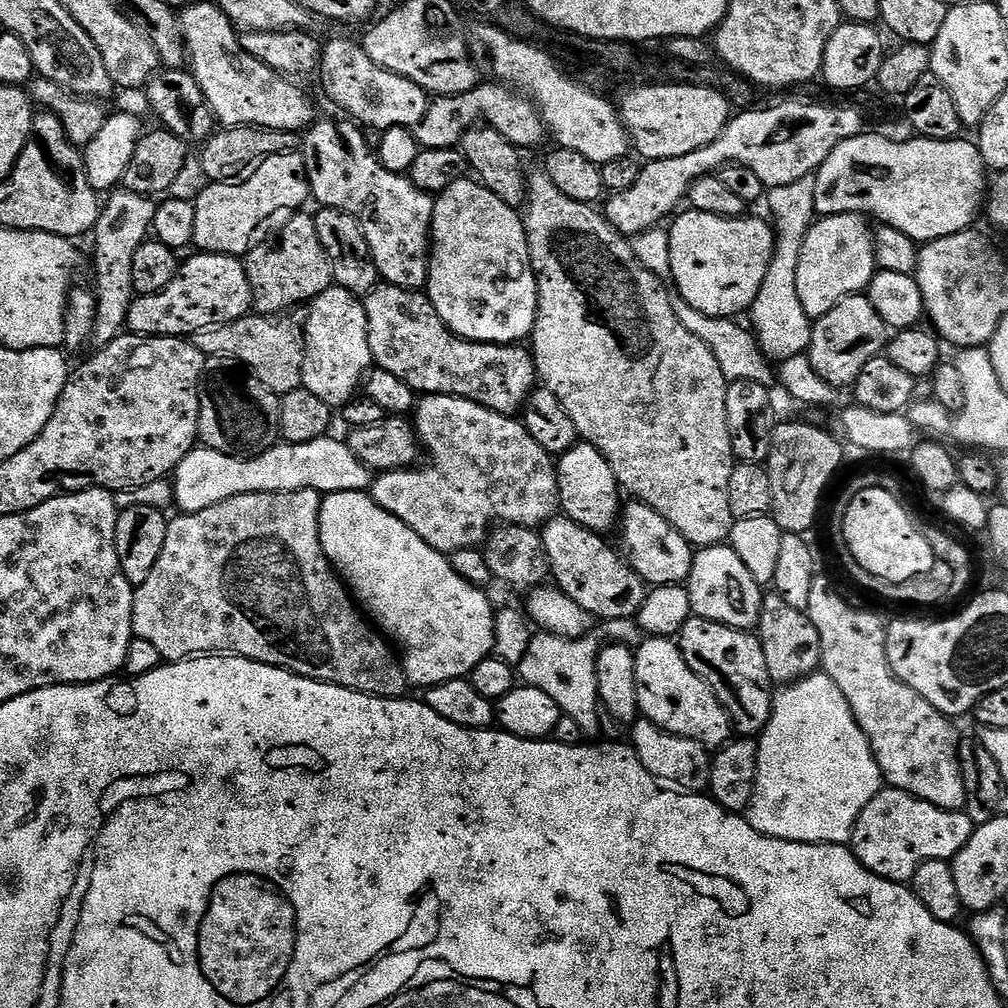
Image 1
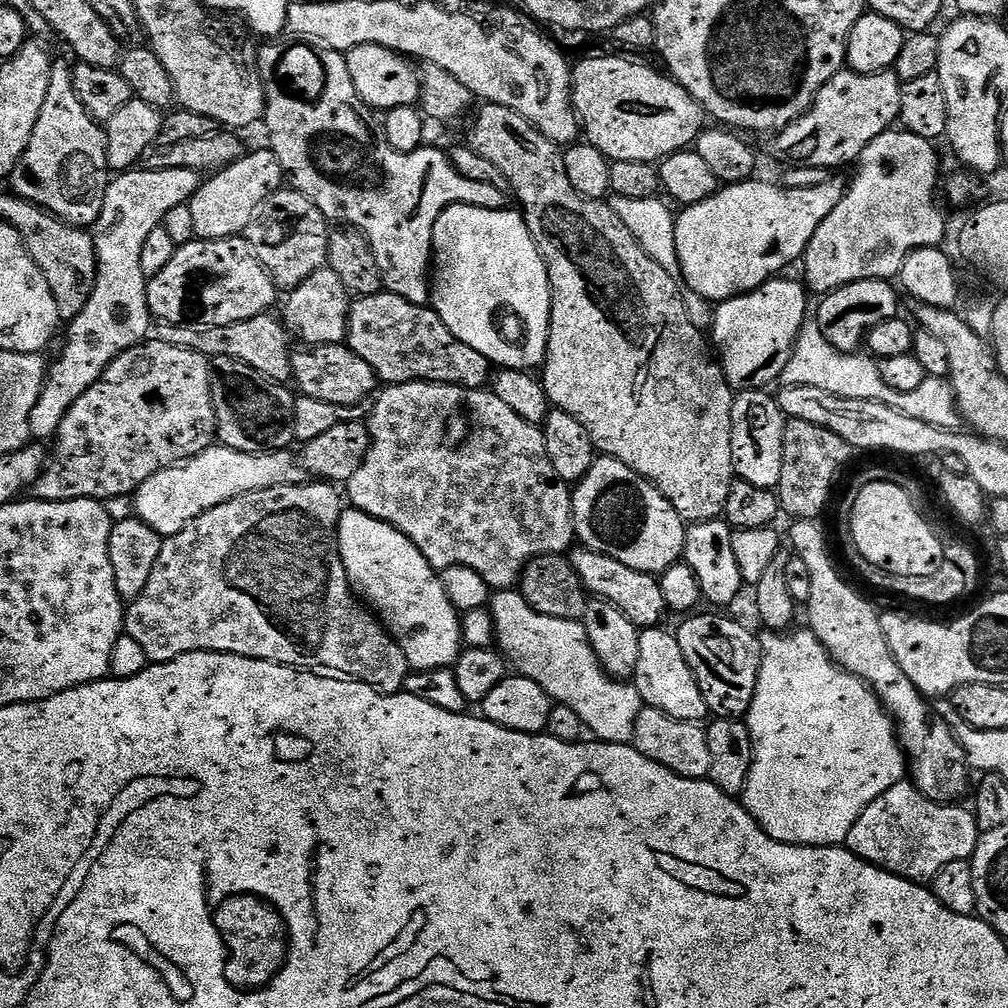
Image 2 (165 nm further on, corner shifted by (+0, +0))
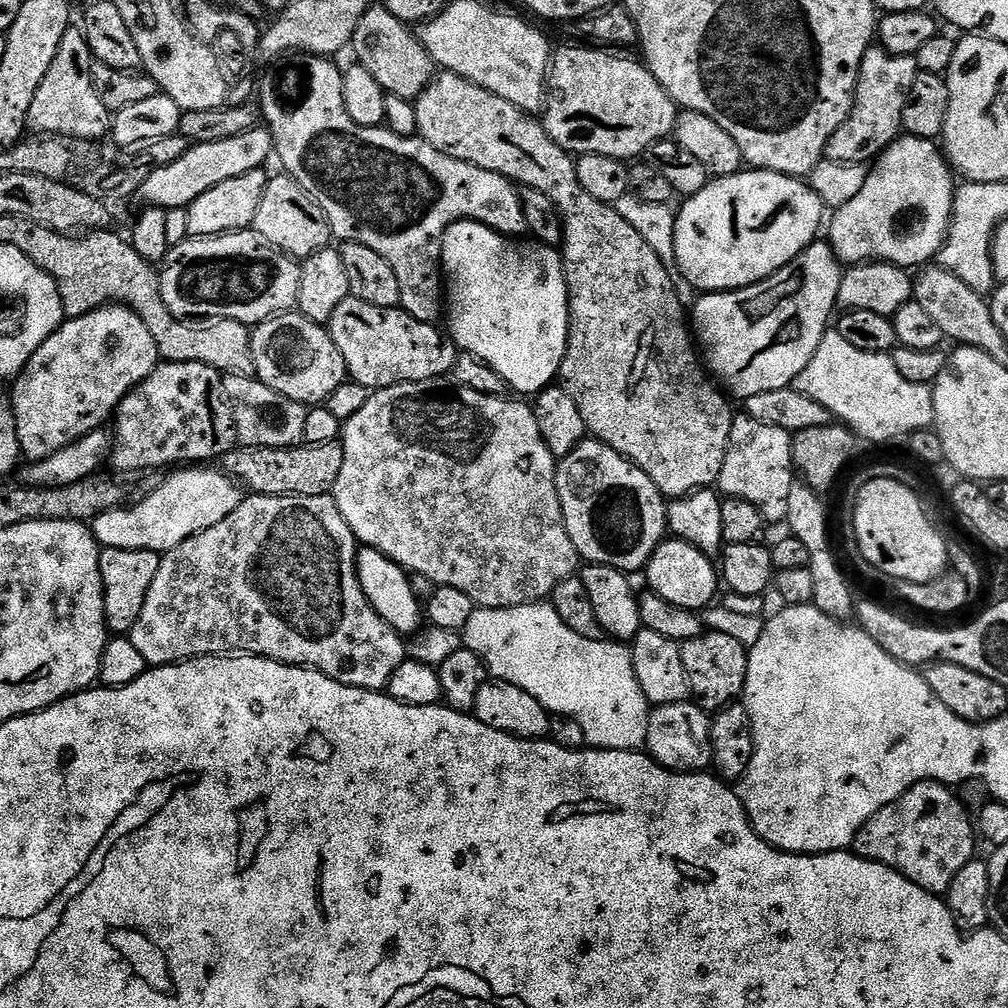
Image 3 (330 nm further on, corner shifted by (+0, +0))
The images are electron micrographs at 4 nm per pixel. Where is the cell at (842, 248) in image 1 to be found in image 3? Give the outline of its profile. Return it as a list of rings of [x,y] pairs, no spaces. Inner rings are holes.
[[[901,135],[885,152],[880,153],[868,168],[868,176],[864,179],[862,190],[858,190],[858,194],[854,194],[850,202],[831,213],[830,223],[826,228],[826,236],[827,232],[829,236],[827,239],[836,252],[836,257],[848,266],[885,260],[887,264],[897,264],[899,268],[919,269],[935,261],[947,241],[957,187],[958,180],[954,169],[936,140]]]

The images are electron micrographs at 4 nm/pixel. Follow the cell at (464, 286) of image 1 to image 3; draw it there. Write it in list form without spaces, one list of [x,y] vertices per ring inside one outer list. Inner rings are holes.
[[[457,220],[444,232],[444,238],[440,242],[440,262],[443,275],[446,277],[446,320],[448,316],[448,324],[452,327],[450,336],[457,349],[495,370],[509,384],[513,393],[521,392],[516,394],[532,398],[543,388],[549,387],[560,375],[560,367],[568,345],[568,283],[564,273],[564,257],[555,247],[539,242],[523,244],[524,242],[523,239],[509,238],[501,232],[495,232],[490,226],[480,224],[477,220]]]

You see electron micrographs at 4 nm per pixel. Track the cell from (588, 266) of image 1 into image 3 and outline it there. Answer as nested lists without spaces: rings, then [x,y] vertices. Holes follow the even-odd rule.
[[[441,71],[414,103],[419,139],[450,158],[466,154],[467,160],[482,170],[502,174],[517,185],[538,189],[559,210],[564,222],[562,255],[568,283],[568,345],[558,380],[570,398],[578,402],[582,422],[586,422],[589,433],[637,464],[666,498],[712,488],[719,481],[728,457],[734,411],[728,405],[729,397],[710,379],[698,355],[686,308],[680,305],[681,293],[670,282],[666,266],[650,250],[646,238],[618,214],[616,207],[590,198],[578,182],[576,160],[550,138],[535,115],[506,102],[506,98],[498,98],[498,94],[470,82],[465,76]]]

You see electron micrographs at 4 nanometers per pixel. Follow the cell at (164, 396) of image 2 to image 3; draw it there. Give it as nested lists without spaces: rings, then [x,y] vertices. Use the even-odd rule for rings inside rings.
[[[170,360],[157,364],[156,369],[124,397],[114,413],[115,424],[110,464],[120,472],[148,472],[151,468],[171,469],[189,462],[216,462],[238,444],[232,406],[224,395],[224,376],[202,362]]]

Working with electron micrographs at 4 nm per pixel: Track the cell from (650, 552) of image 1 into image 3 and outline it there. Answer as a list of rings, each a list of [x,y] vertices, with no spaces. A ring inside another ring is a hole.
[[[585,438],[578,447],[570,450],[570,454],[566,454],[559,461],[556,469],[556,485],[558,486],[558,498],[562,502],[562,518],[566,522],[566,530],[570,534],[570,542],[574,542],[576,553],[580,555],[581,561],[590,564],[605,564],[606,566],[614,566],[618,570],[635,574],[636,571],[647,569],[648,559],[654,554],[654,550],[666,538],[668,532],[668,504],[666,497],[658,490],[658,486],[654,486],[654,482],[637,464],[633,464],[622,454],[618,454],[618,450],[614,450],[610,446],[606,446],[602,441],[595,438]]]

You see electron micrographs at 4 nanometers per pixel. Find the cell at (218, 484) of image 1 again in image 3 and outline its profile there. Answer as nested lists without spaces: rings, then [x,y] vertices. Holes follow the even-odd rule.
[[[181,467],[168,474],[173,476],[166,477],[145,500],[138,501],[133,508],[121,506],[96,517],[90,527],[101,548],[150,550],[163,554],[186,542],[186,538],[202,530],[210,530],[210,526],[218,526],[222,518],[238,510],[246,496],[241,485],[227,472],[215,472],[212,468],[215,467]]]

